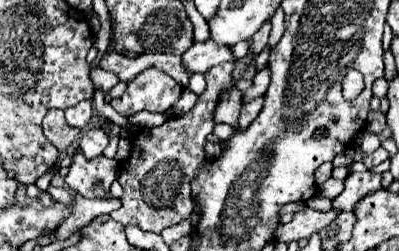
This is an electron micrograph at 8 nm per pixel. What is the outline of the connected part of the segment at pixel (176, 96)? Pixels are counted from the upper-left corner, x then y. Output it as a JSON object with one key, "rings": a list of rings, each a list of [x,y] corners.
{"rings":[[[148,68],[140,72],[132,82],[128,82],[126,92],[120,98],[114,98],[110,104],[124,118],[130,118],[136,112],[168,112],[182,96],[182,86],[168,74]]]}

